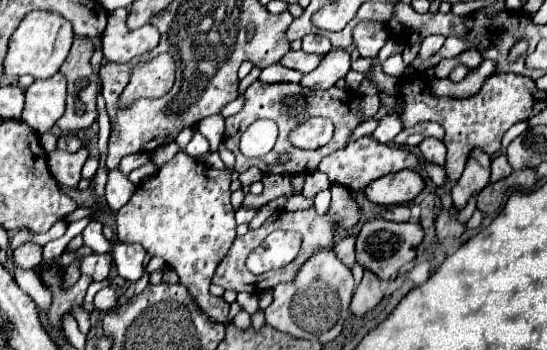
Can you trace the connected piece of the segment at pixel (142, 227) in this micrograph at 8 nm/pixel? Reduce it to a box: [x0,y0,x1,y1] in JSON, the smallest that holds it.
[115,151,237,323]

